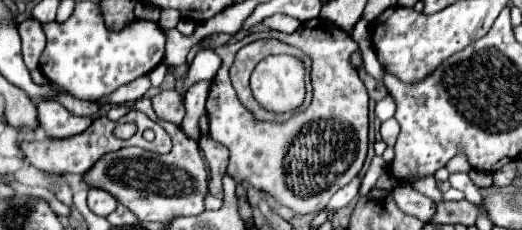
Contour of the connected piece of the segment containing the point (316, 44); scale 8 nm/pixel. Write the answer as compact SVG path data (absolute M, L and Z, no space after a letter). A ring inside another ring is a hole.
M324 18L302 22L302 26L292 34L276 30L254 32L234 44L228 42L216 48L216 54L222 58L222 66L212 80L206 112L210 118L210 136L230 150L228 174L232 174L236 182L250 182L298 214L316 214L328 206L330 198L342 186L358 176L368 152L370 98L366 86L348 62L352 50L358 50L358 46L350 34ZM258 38L278 38L286 44L298 46L314 62L314 74L310 74L314 98L310 108L304 112L298 110L280 126L256 122L252 112L238 100L228 78L234 54Z

